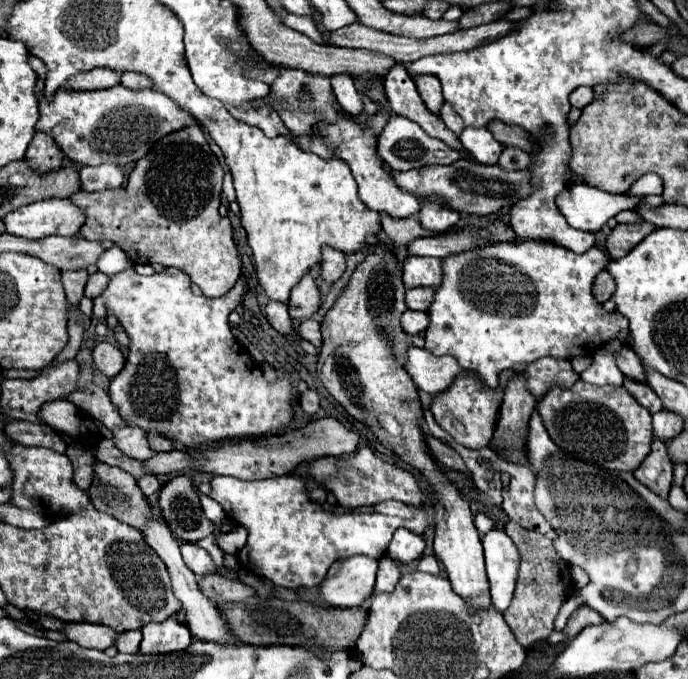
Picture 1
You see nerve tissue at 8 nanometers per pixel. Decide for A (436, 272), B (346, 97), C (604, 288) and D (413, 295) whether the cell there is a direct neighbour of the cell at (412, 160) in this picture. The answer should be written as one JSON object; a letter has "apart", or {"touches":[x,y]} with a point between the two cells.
{"A":"apart","B":"apart","C":"apart","D":"apart"}

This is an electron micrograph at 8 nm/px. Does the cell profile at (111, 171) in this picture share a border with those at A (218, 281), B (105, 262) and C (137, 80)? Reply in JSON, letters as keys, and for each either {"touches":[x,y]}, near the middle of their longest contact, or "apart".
{"A":{"touches":[101,190]},"B":"apart","C":"apart"}

